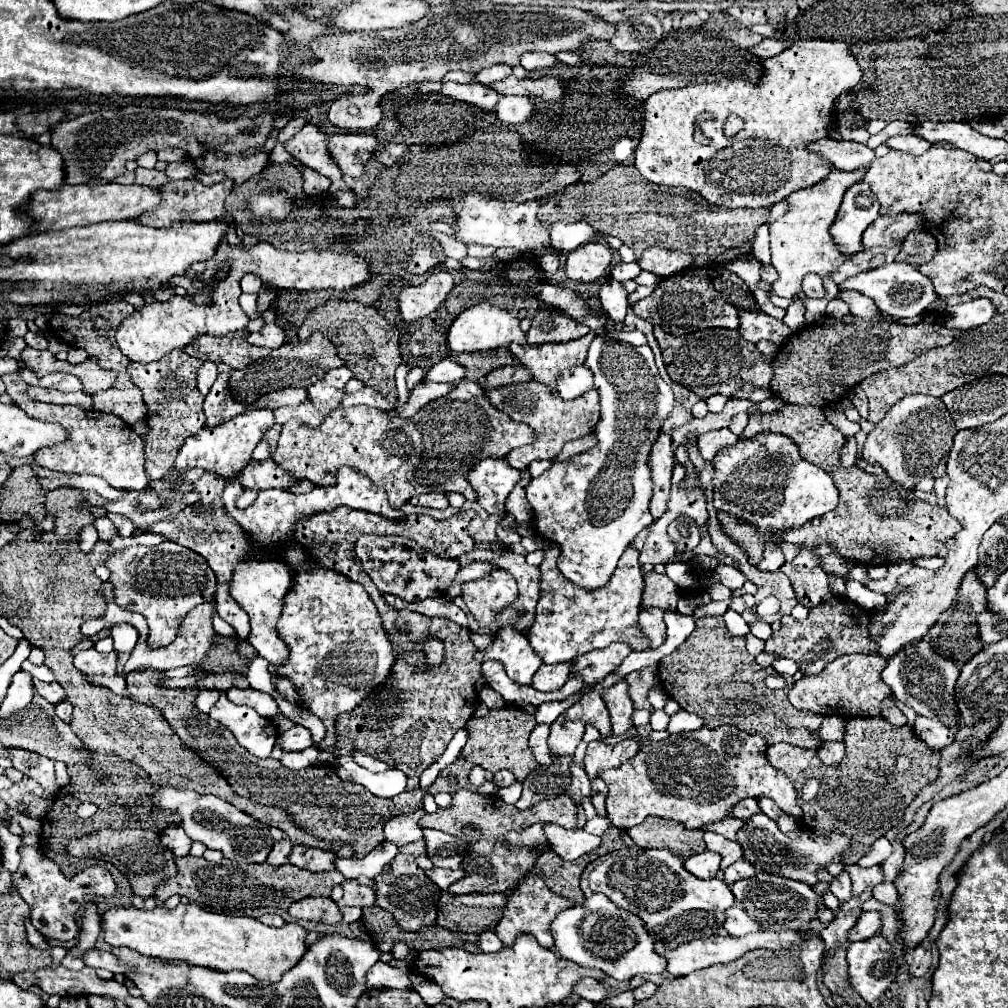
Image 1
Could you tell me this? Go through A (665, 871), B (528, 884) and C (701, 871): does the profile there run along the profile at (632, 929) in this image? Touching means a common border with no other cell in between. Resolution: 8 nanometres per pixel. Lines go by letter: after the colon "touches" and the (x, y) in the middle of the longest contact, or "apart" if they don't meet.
A: touches (628, 911)
B: touches (552, 922)
C: apart

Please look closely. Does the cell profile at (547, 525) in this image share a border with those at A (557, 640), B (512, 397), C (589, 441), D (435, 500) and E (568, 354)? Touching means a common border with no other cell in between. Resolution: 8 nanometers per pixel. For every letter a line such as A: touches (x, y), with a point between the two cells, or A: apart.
A: touches (572, 581)
B: touches (599, 407)
C: touches (582, 452)
D: apart
E: touches (587, 350)

